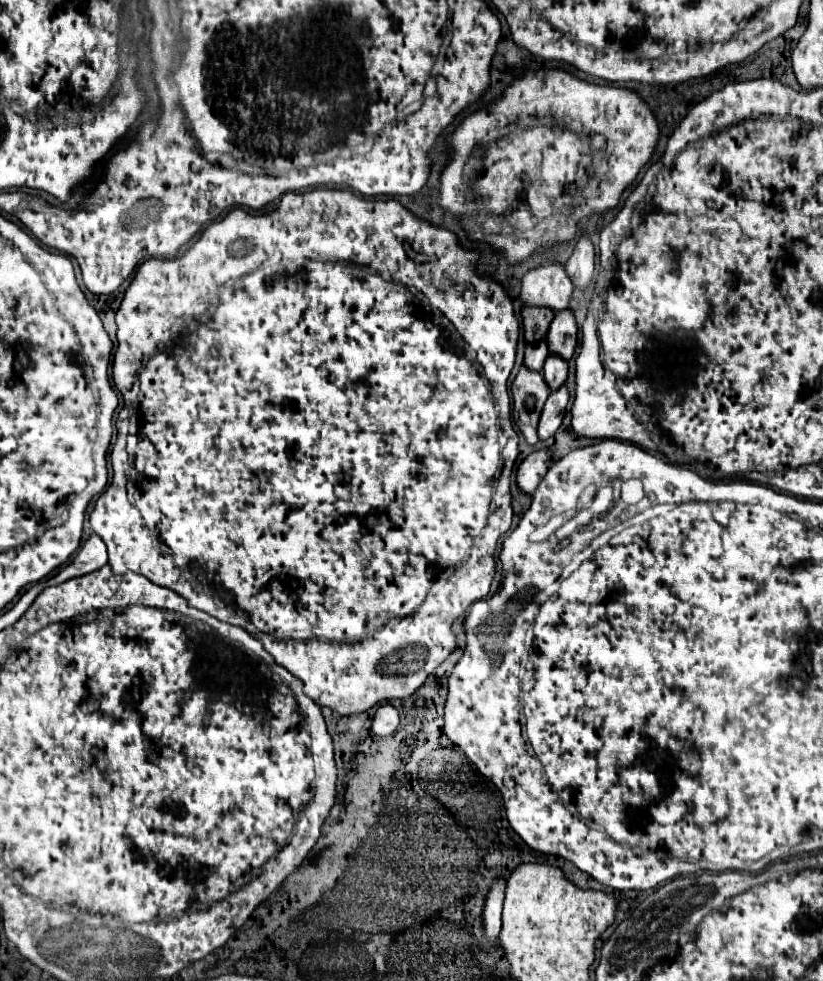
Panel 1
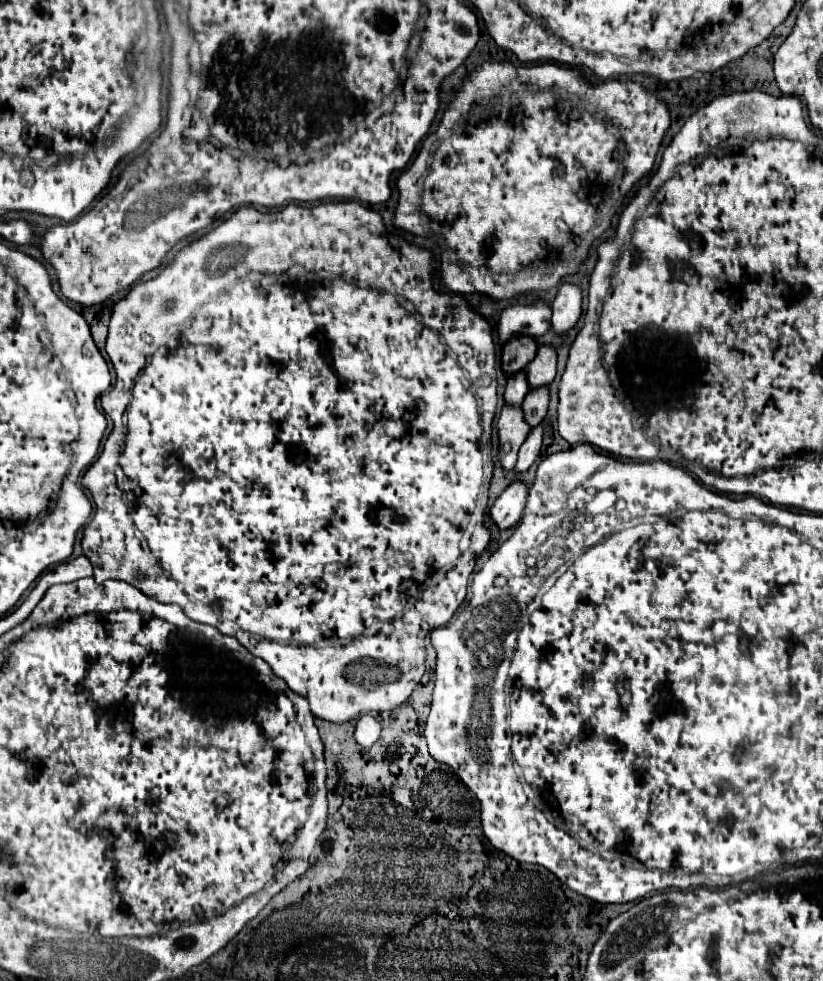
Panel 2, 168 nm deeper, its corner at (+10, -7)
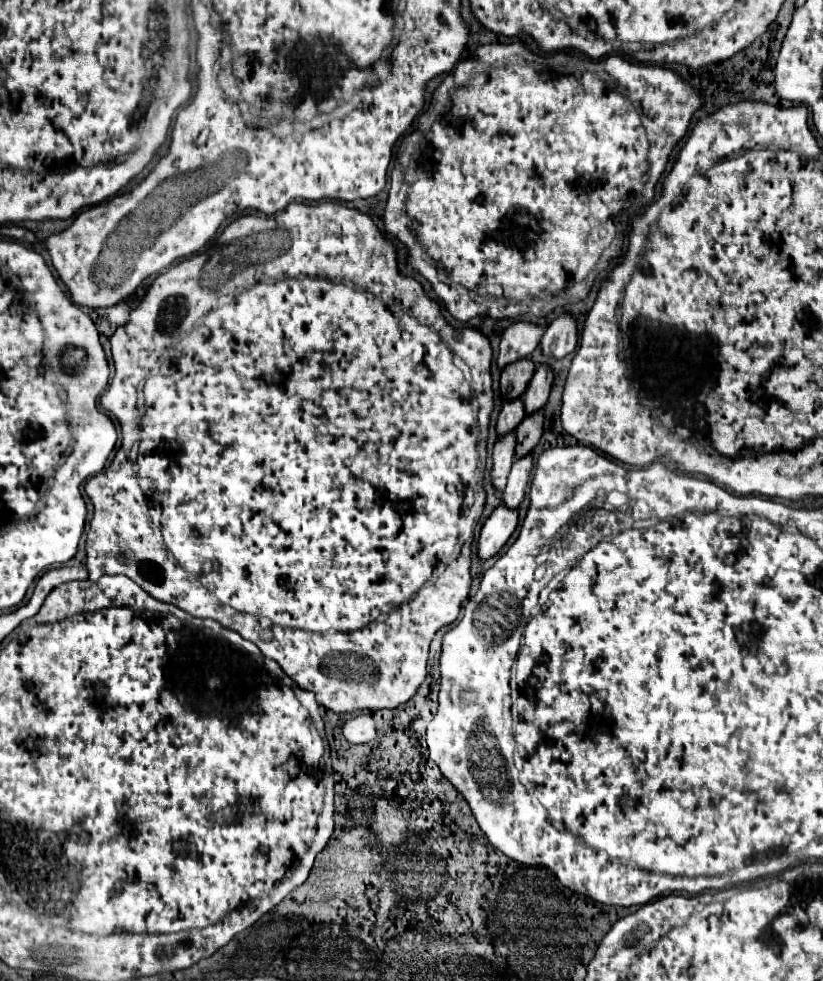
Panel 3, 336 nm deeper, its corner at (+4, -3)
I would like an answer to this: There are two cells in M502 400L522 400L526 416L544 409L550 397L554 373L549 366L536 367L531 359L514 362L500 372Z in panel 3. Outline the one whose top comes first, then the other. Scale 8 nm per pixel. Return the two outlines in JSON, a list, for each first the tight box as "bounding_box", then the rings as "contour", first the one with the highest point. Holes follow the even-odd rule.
[{"bounding_box":[500,358,536,400],"contour":[[[525,358],[514,362],[501,371],[500,395],[502,400],[517,400],[523,396],[527,386],[533,377],[536,365],[531,359]]]},{"bounding_box":[520,365,554,416],"contour":[[[540,365],[536,367],[533,377],[527,386],[527,390],[520,398],[523,403],[526,416],[535,414],[544,409],[550,397],[550,391],[554,380],[554,373],[549,366]]]}]

